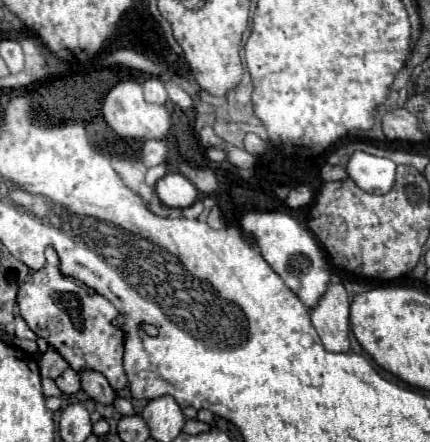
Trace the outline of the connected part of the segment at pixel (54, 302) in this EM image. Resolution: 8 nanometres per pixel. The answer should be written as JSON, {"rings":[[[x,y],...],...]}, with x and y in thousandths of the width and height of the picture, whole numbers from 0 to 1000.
{"rings":[[[107,559],[107,600],[102,609],[74,613],[70,631],[51,640],[42,658],[47,713],[65,740],[98,767],[112,771],[140,803],[163,821],[172,839],[219,835],[247,848],[265,885],[279,885],[298,871],[293,844],[284,835],[284,794],[288,794],[288,749],[265,735],[279,713],[274,699],[219,654],[205,654],[191,636],[140,618],[135,572],[121,559]]]}

